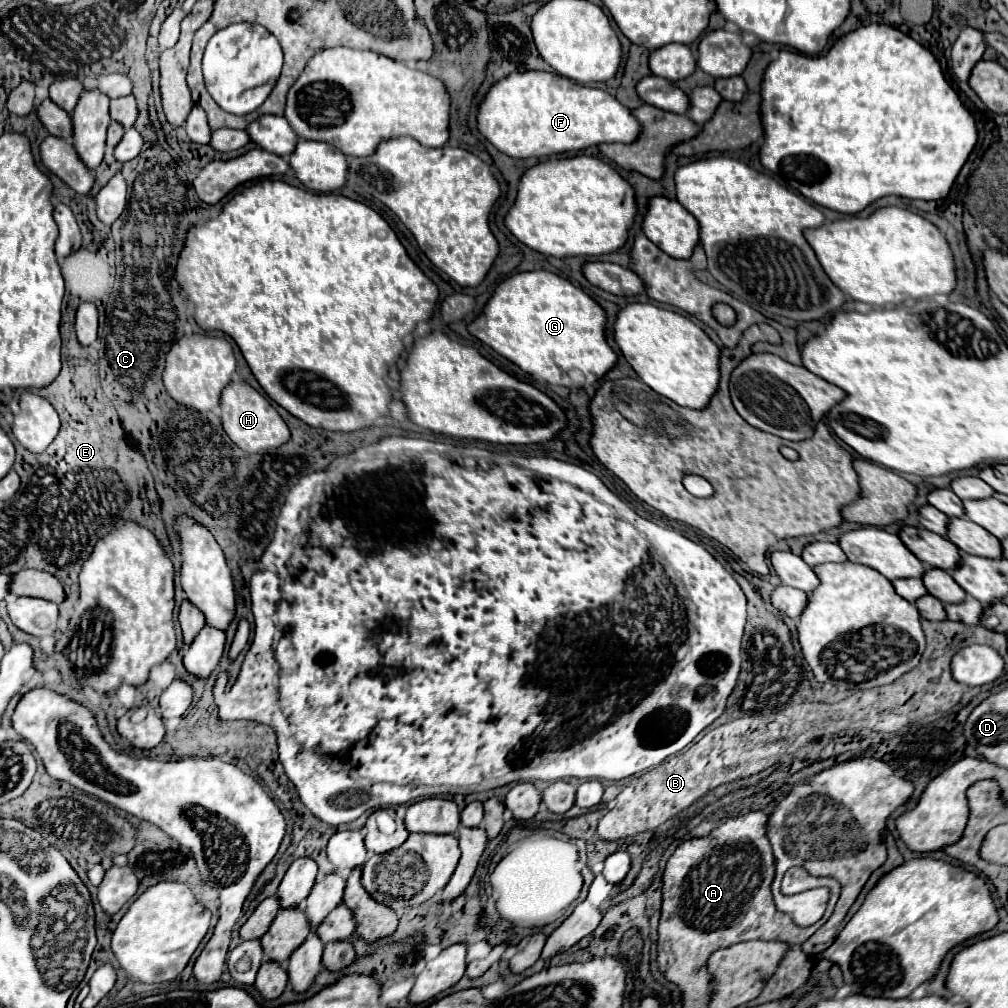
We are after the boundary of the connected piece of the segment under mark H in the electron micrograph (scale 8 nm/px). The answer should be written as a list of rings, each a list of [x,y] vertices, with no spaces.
[[[231,382],[221,394],[221,422],[225,434],[247,454],[271,452],[289,440],[287,424],[275,412],[271,402],[245,382]]]

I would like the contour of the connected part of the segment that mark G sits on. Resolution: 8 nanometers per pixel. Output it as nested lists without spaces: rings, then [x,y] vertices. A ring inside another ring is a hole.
[[[545,270],[519,272],[503,280],[483,306],[481,314],[467,326],[467,330],[493,352],[513,362],[523,374],[531,376],[535,382],[545,382],[551,386],[591,386],[617,360],[617,354],[605,342],[605,312],[601,310],[601,306],[591,300],[583,290],[575,288],[569,280]]]

